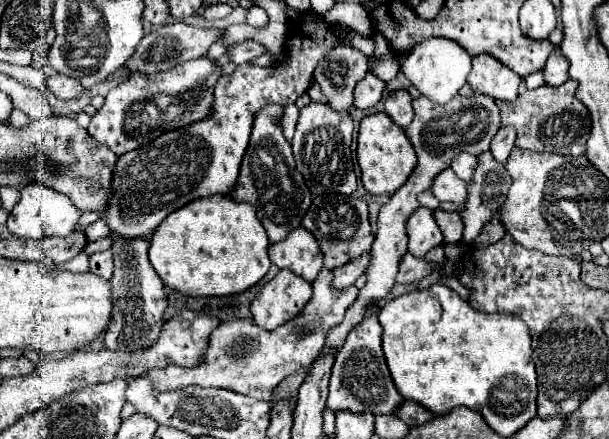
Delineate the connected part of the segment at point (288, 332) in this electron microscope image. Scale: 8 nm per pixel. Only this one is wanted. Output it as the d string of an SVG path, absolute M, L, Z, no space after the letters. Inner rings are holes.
M322 269L316 281L312 283L312 287L314 287L314 295L306 303L302 313L292 321L284 323L282 327L274 331L266 331L254 323L240 321L240 319L220 323L208 339L208 349L200 365L196 367L174 365L174 367L154 369L144 373L144 377L152 381L152 387L156 389L156 393L180 391L190 385L196 385L196 387L228 389L260 401L272 401L274 389L280 385L280 381L284 381L284 377L312 365L312 361L320 355L326 343L328 331L340 325L346 309L358 297L358 289L354 285L348 289L332 287L332 269Z

